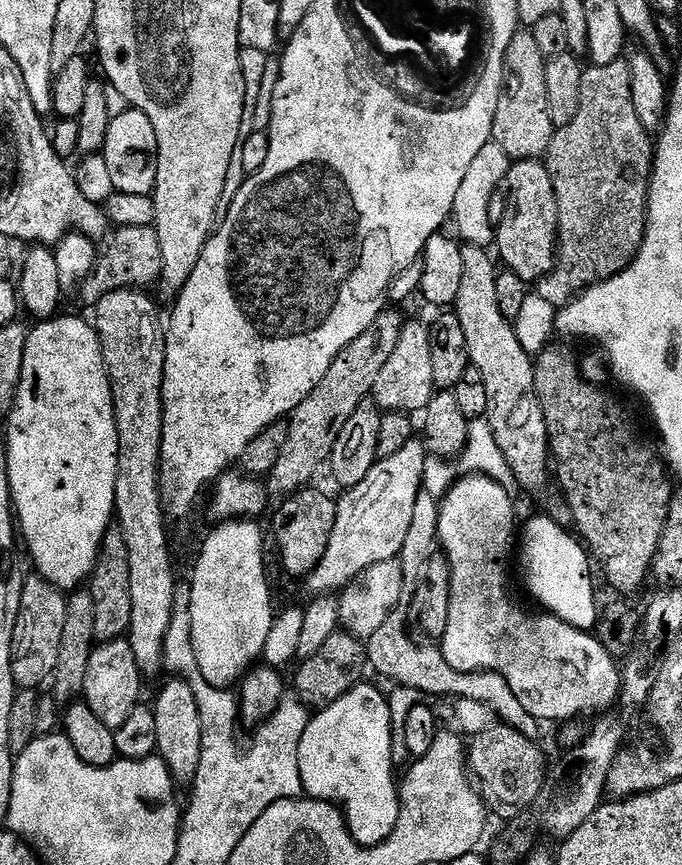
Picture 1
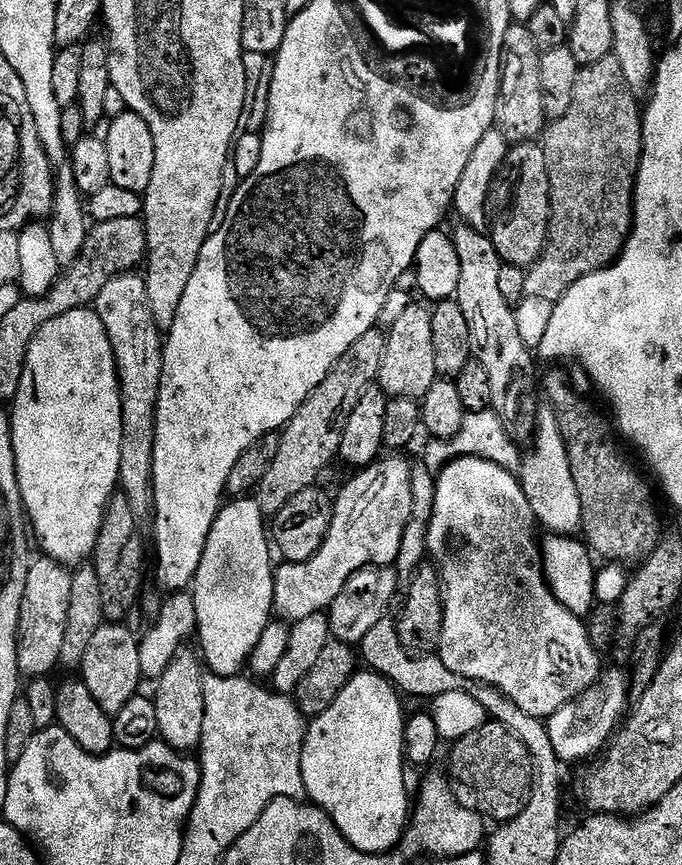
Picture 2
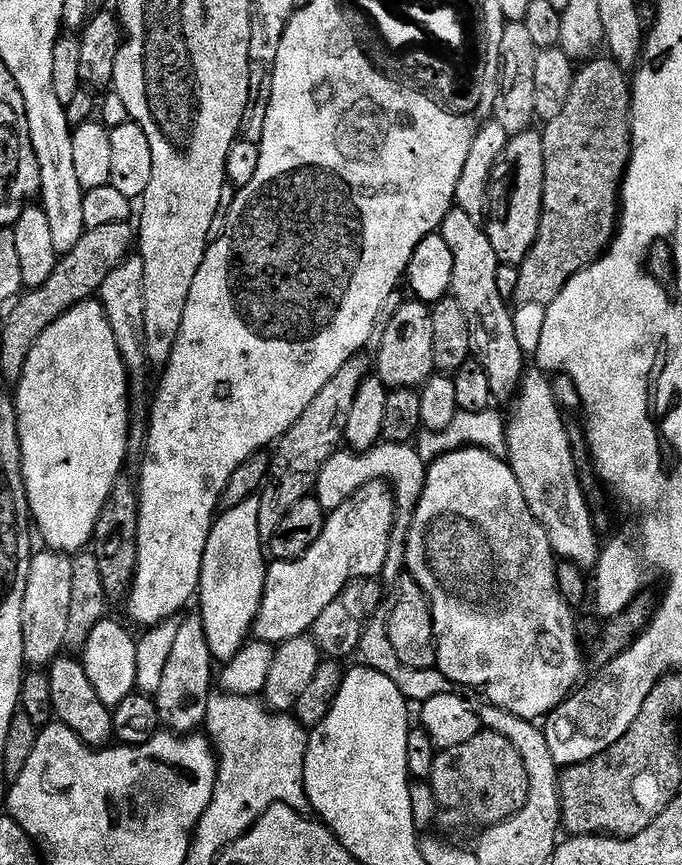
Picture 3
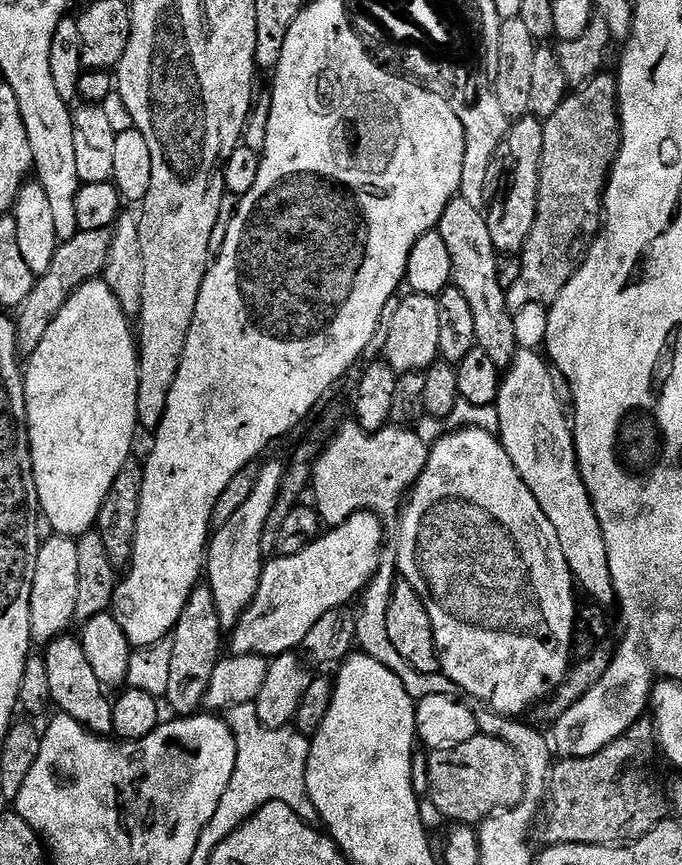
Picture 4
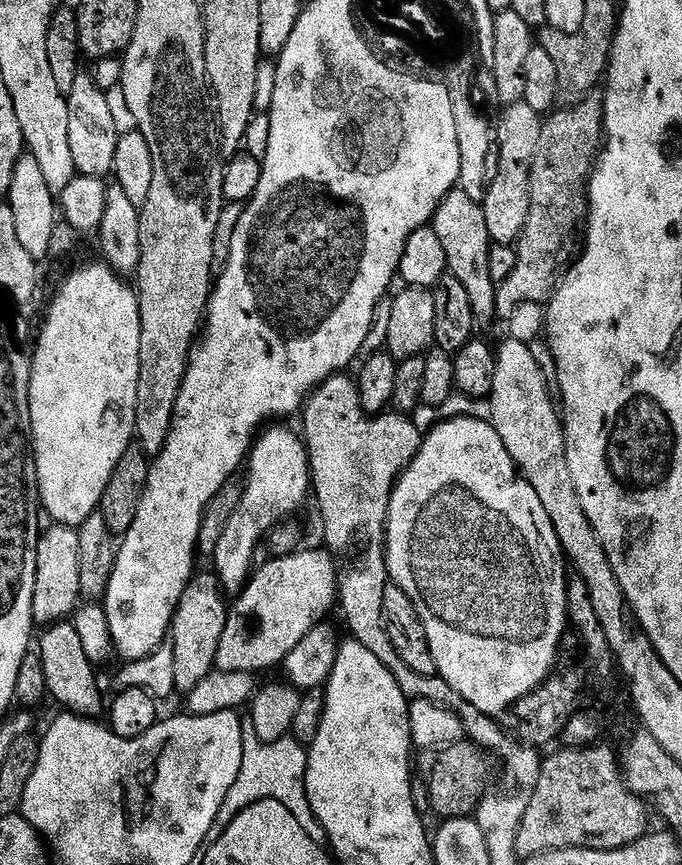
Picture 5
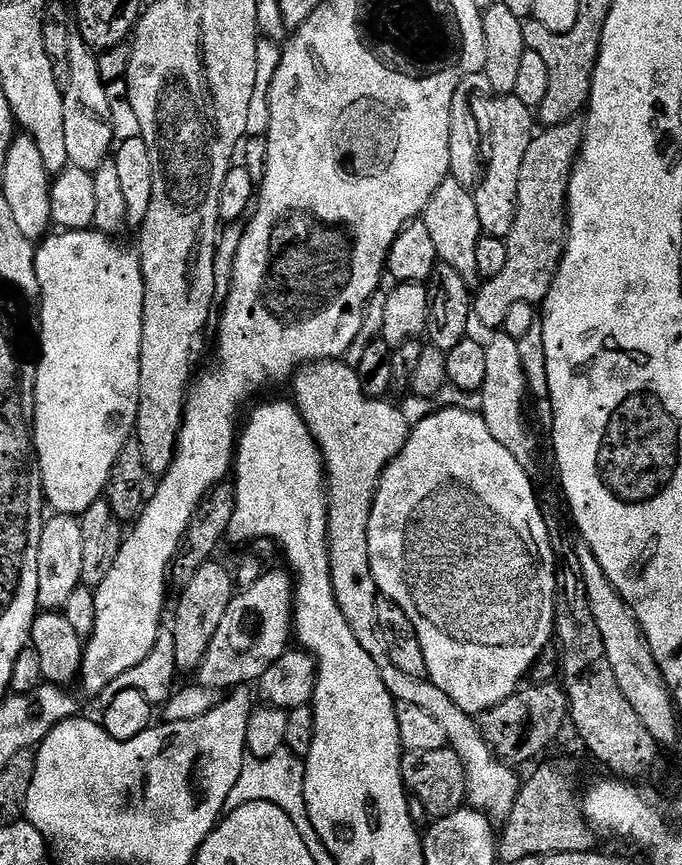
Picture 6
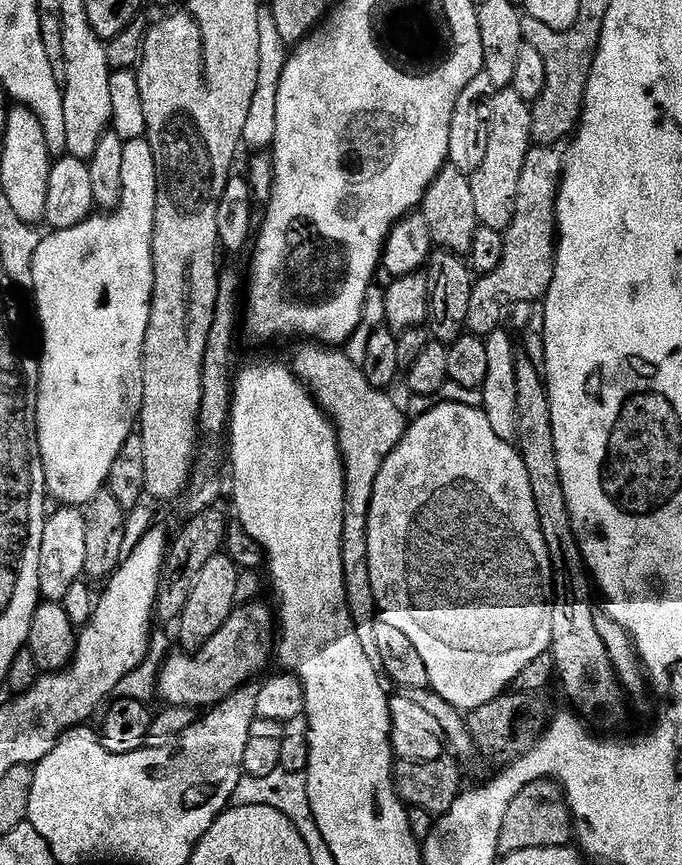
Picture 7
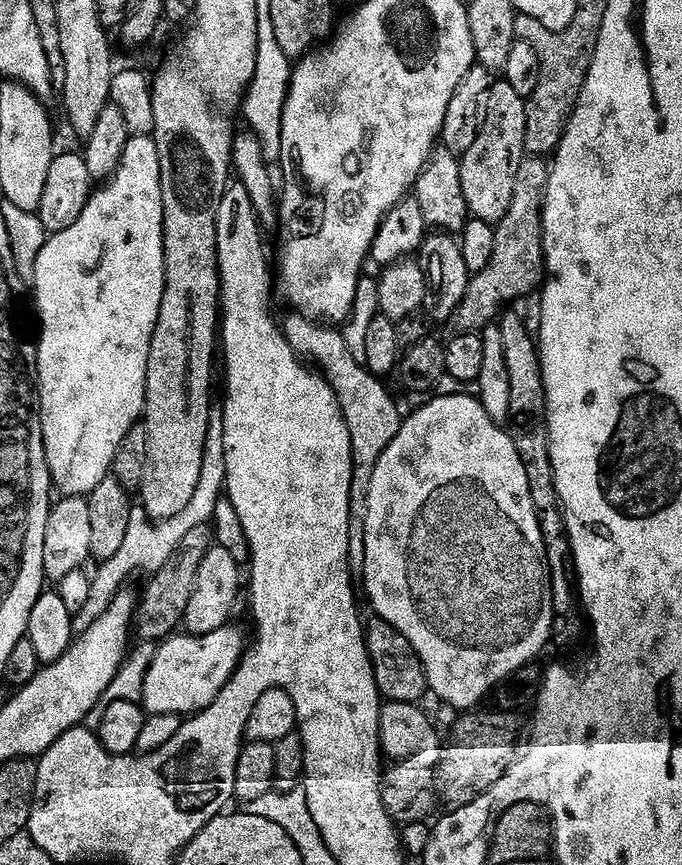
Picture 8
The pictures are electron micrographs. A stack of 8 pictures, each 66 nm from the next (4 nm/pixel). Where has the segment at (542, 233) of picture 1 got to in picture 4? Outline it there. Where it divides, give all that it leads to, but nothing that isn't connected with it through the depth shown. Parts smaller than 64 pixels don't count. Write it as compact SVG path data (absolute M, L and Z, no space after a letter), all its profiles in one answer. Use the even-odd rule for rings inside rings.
M521 116L509 127L506 137L506 152L512 159L512 185L501 204L487 209L486 215L490 226L490 242L494 242L497 253L519 254L524 251L526 238L534 226L538 210L538 182L540 181L540 159L542 158L542 138L544 125L535 116Z

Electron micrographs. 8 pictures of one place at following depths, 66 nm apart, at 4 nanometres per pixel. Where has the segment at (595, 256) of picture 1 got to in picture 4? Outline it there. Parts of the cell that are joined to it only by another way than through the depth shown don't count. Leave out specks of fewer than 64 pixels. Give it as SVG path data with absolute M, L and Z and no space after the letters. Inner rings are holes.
M601 70L585 84L569 91L562 106L543 125L538 210L530 238L526 238L524 251L519 253L522 274L506 290L511 313L520 311L527 303L551 305L602 231L604 188L612 164L620 155L620 99L615 75Z

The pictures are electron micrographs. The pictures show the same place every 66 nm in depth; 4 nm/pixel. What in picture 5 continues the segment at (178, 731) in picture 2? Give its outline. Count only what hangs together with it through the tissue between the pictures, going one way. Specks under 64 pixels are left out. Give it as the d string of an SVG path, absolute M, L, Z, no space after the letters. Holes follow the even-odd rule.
M197 571L192 581L182 590L182 598L176 607L170 629L170 645L172 644L172 664L170 660L170 684L181 694L187 694L216 668L218 642L222 642L222 630L226 626L226 618L230 607L226 592L220 585L215 571Z

